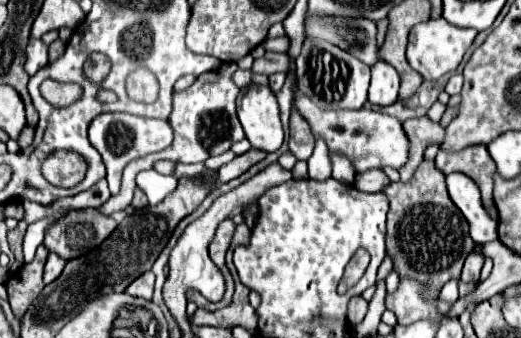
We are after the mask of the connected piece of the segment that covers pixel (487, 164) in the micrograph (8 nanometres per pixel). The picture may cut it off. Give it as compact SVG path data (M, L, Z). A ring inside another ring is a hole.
M468 146L460 152L438 152L436 156L436 168L442 174L452 174L452 172L462 172L468 178L472 178L480 192L482 192L482 202L486 210L494 208L492 202L492 174L496 170L494 160L490 158L486 146Z

